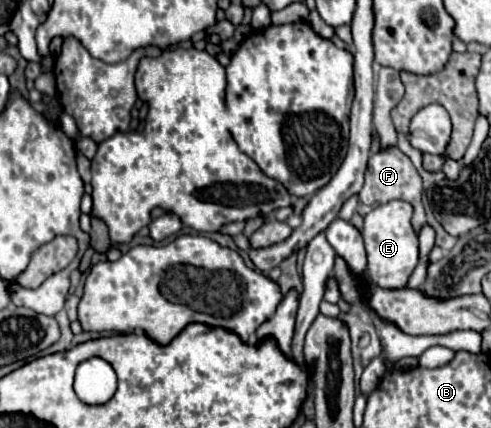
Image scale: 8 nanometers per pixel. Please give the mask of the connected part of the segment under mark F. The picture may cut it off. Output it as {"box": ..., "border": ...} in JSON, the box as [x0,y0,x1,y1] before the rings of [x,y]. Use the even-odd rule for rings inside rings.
{"box":[359,147,425,231],"border":[[[399,147],[381,149],[381,151],[377,151],[369,157],[369,165],[367,165],[367,171],[365,171],[365,185],[359,191],[359,199],[365,205],[389,203],[393,199],[409,201],[415,209],[413,227],[415,227],[415,231],[419,231],[421,225],[425,223],[425,209],[423,209],[423,203],[421,203],[421,195],[423,195],[423,179],[419,175],[419,171],[413,167],[411,159]]]}

